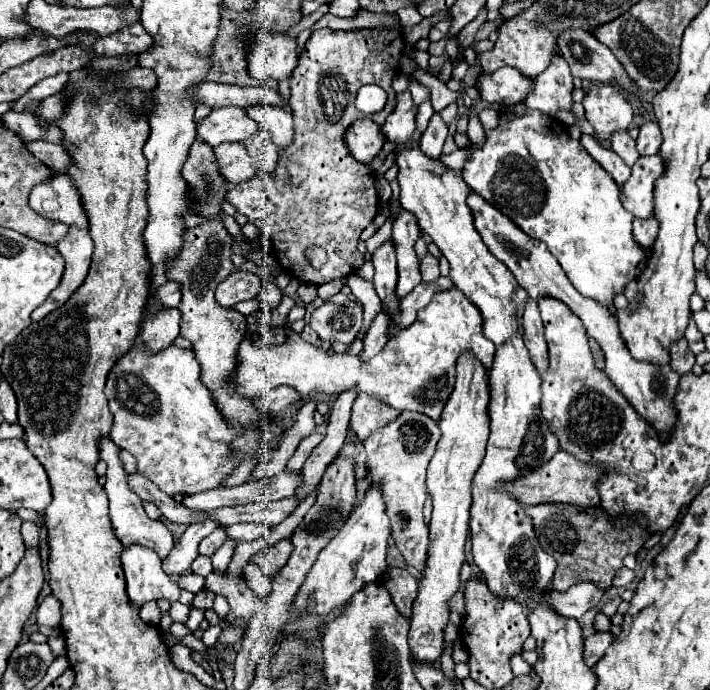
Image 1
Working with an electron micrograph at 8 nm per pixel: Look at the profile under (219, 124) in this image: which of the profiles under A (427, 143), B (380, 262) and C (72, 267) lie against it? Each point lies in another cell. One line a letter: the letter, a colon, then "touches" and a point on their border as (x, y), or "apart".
A: apart
B: apart
C: apart

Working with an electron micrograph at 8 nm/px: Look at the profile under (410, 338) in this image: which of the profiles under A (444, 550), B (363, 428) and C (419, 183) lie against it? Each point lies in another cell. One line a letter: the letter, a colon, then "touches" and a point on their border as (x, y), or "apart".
A: touches (455, 373)
B: touches (380, 400)
C: touches (482, 322)

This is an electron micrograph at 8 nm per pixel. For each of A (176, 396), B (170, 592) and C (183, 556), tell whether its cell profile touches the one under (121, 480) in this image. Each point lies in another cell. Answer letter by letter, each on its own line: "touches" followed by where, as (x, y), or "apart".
A: touches (114, 442)
B: touches (148, 547)
C: touches (169, 553)

